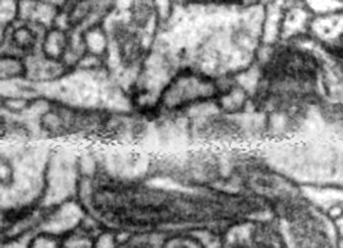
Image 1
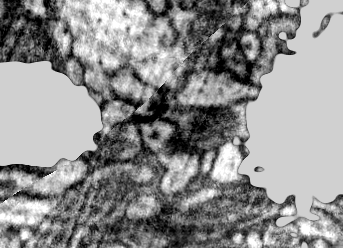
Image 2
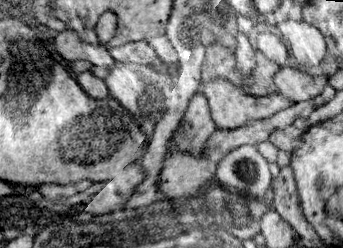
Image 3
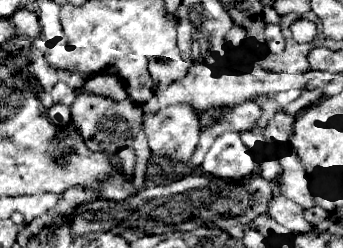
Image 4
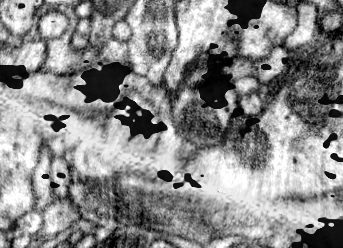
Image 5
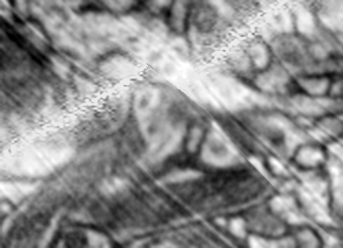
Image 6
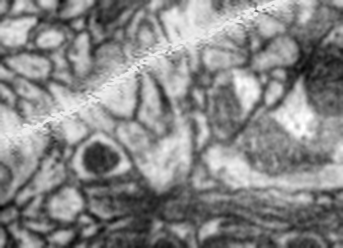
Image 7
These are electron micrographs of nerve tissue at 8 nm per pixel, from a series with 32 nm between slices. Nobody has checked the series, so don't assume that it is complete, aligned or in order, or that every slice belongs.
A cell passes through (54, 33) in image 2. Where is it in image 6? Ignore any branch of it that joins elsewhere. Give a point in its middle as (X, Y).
(31, 31)

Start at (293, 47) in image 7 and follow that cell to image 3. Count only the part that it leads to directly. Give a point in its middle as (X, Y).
(71, 46)

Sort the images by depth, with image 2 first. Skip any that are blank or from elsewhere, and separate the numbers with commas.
2, 6, 1, 4, 5, 3, 7

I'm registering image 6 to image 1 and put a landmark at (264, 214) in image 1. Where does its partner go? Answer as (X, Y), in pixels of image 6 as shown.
(73, 215)

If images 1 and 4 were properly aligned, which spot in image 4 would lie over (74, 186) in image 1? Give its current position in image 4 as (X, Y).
(280, 185)

